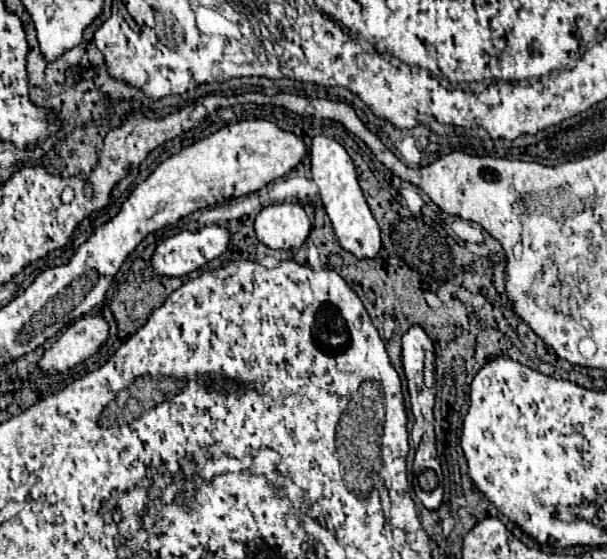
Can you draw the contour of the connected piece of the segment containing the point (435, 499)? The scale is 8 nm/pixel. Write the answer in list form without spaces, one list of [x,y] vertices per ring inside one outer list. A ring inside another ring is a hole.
[[[412,482],[412,489],[415,495],[427,509],[436,510],[441,506],[443,501],[443,488],[441,488],[441,486],[437,486],[437,488],[431,490],[431,492],[425,492],[425,490],[415,488],[415,486],[417,486],[417,484]]]

